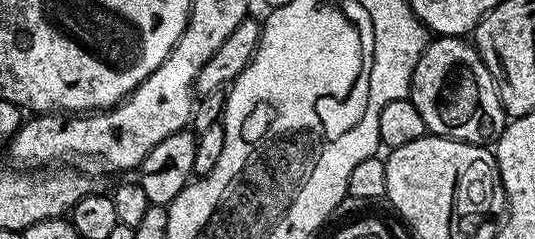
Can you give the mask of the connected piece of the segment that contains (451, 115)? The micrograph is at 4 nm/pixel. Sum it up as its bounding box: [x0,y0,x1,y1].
[410,36,506,144]

